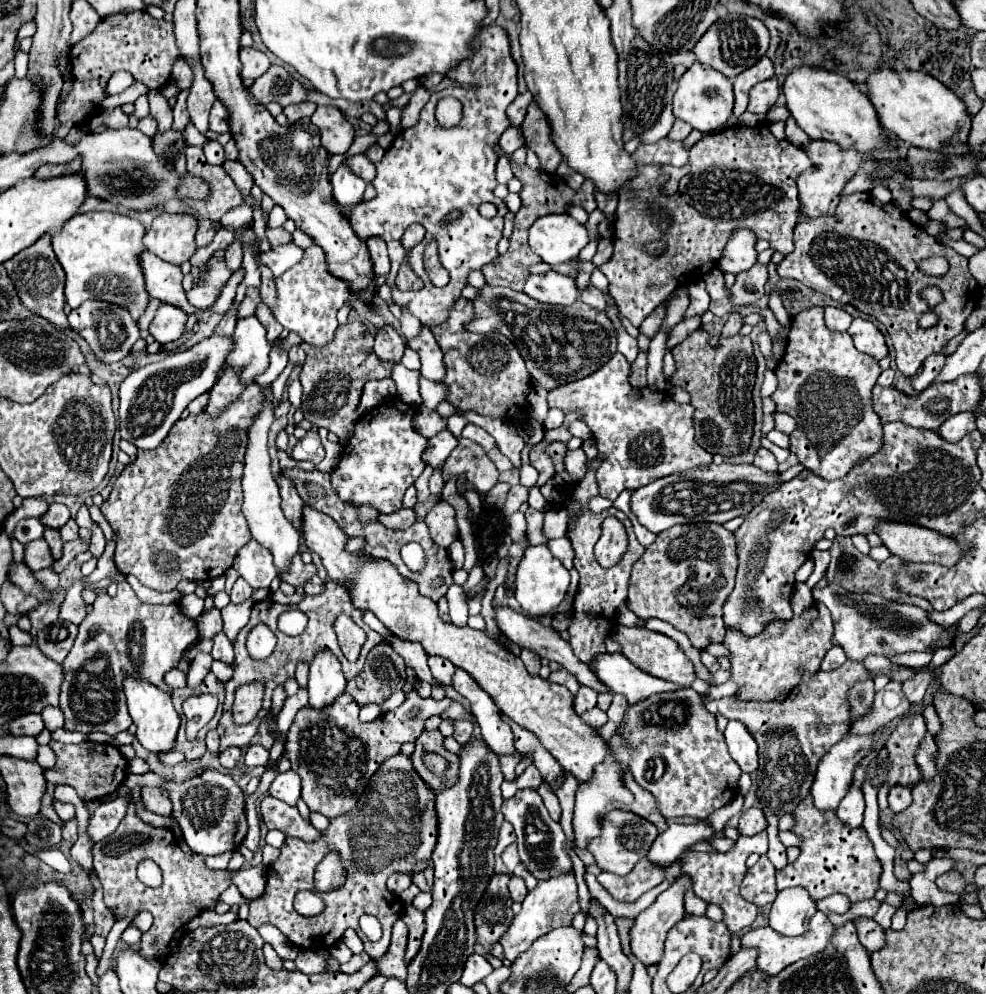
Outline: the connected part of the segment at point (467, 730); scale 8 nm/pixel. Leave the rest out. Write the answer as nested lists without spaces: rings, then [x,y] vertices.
[[[468,719],[454,721],[454,739],[456,739],[460,745],[468,743],[468,739],[472,737],[472,731],[474,731],[474,725],[472,725]]]

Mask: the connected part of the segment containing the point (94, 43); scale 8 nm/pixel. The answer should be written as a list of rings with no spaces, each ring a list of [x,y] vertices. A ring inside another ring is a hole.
[[[146,11],[104,17],[88,37],[84,37],[70,49],[74,85],[64,101],[56,105],[56,115],[60,123],[74,121],[76,125],[86,125],[96,115],[100,101],[106,97],[104,87],[108,79],[120,69],[130,71],[134,79],[148,85],[148,89],[162,89],[170,81],[172,67],[180,57],[182,53],[174,39],[172,21],[154,19]]]

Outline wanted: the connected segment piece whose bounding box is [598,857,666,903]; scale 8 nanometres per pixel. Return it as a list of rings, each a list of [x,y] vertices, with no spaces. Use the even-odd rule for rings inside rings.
[[[642,857],[636,863],[636,867],[630,871],[628,877],[616,877],[608,872],[601,872],[598,875],[598,883],[616,901],[622,901],[622,903],[634,903],[642,893],[660,885],[664,879],[666,879],[666,869],[662,865],[652,863],[646,857]]]

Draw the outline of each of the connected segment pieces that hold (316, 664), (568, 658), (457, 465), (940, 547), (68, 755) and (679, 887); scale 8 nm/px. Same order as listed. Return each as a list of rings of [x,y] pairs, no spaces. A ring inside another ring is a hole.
[[[318,651],[310,663],[310,705],[316,709],[328,707],[332,699],[345,691],[346,683],[338,657],[330,651]]]
[[[498,607],[498,609],[494,609],[494,611],[496,611],[496,621],[498,621],[500,631],[502,631],[508,639],[512,639],[516,645],[520,645],[520,647],[524,647],[524,649],[532,649],[534,653],[538,653],[540,657],[544,657],[544,659],[548,659],[548,661],[560,663],[560,665],[562,665],[566,671],[570,671],[582,685],[594,689],[596,693],[608,691],[608,687],[604,687],[604,683],[600,683],[600,679],[596,679],[594,671],[592,671],[586,663],[580,663],[580,659],[576,659],[576,655],[572,653],[570,643],[564,641],[564,639],[558,635],[558,631],[554,631],[552,627],[542,625],[542,623],[538,623],[538,621],[532,621],[532,619],[528,619],[528,617],[520,615],[520,613],[516,613],[516,611],[510,609],[510,607]]]
[[[458,439],[456,449],[444,463],[442,471],[446,481],[454,475],[464,475],[466,481],[470,481],[480,495],[488,493],[498,483],[500,477],[500,471],[490,461],[486,451],[468,439]]]
[[[878,521],[876,533],[892,555],[898,555],[902,561],[924,561],[952,565],[960,555],[964,555],[960,543],[940,535],[932,529],[924,529],[912,523],[894,523]]]
[[[52,741],[50,747],[56,753],[56,767],[44,773],[46,779],[48,779],[48,791],[44,795],[42,815],[48,817],[50,821],[58,823],[60,827],[64,825],[64,821],[54,813],[54,807],[52,807],[56,785],[70,785],[70,787],[76,789],[80,799],[90,801],[90,799],[102,799],[102,797],[108,797],[108,795],[116,793],[118,787],[124,783],[128,761],[122,757],[122,753],[114,745],[92,743],[92,741],[84,741],[84,743],[78,743],[78,745],[64,745],[64,743]]]
[[[680,877],[672,883],[672,887],[668,891],[664,891],[662,895],[658,895],[656,903],[650,905],[646,911],[642,911],[636,921],[634,921],[634,927],[630,931],[630,947],[632,947],[632,955],[636,959],[642,961],[644,967],[648,965],[658,965],[662,955],[664,955],[664,939],[666,939],[666,933],[684,917],[684,893],[686,889],[690,889],[692,883],[688,883],[688,879]]]

